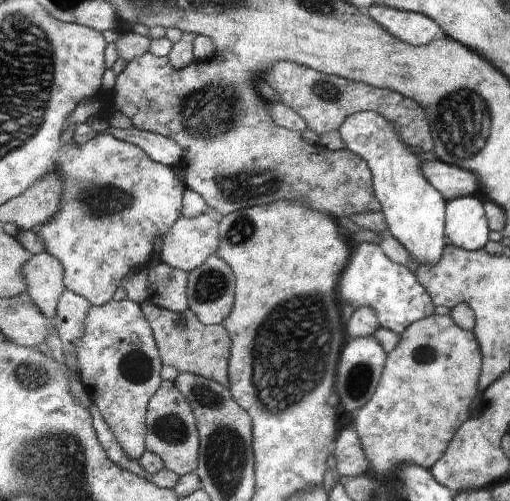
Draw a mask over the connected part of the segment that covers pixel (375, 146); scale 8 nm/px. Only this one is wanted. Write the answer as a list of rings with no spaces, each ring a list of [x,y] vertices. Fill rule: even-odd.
[[[375,111],[356,112],[349,115],[338,128],[346,149],[361,157],[370,168],[373,179],[373,190],[381,205],[388,234],[394,236],[413,257],[413,265],[438,263],[448,243],[445,234],[445,199],[443,195],[426,179],[423,172],[423,161],[418,154],[399,136],[395,125]]]

